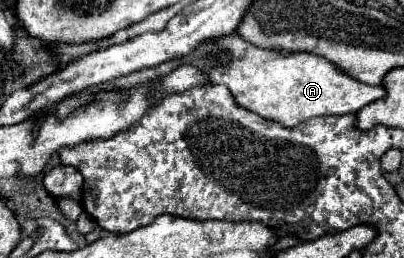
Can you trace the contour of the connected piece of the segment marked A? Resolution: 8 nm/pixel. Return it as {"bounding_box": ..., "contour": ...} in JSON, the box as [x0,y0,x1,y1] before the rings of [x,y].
{"bounding_box":[58,35,386,127],"contour":[[[226,35],[224,39],[208,41],[200,45],[194,53],[188,57],[180,57],[174,61],[166,61],[158,67],[145,68],[134,73],[117,77],[108,83],[102,83],[90,87],[88,91],[82,91],[74,97],[66,97],[62,103],[58,103],[58,117],[64,119],[70,111],[74,111],[78,105],[90,101],[94,93],[111,91],[122,87],[132,87],[138,83],[144,83],[156,75],[166,75],[178,63],[194,63],[202,71],[210,75],[210,81],[214,85],[226,85],[236,103],[264,119],[272,119],[280,123],[282,127],[294,127],[306,119],[322,117],[322,115],[346,115],[346,113],[358,113],[364,105],[380,99],[386,95],[386,89],[382,85],[372,87],[366,85],[342,69],[334,67],[328,59],[314,55],[314,53],[284,53],[276,55],[274,51],[266,51],[262,47],[250,45],[240,35]]]}

